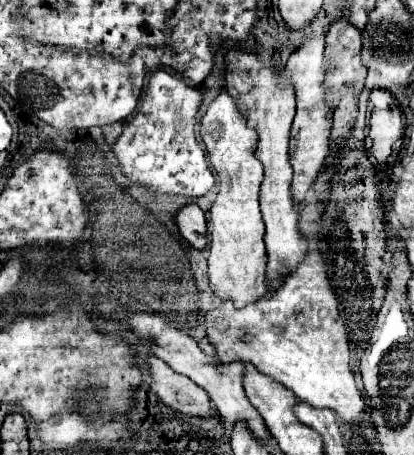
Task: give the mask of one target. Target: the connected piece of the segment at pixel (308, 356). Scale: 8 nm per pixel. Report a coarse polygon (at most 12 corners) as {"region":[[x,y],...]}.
{"region":[[317,232],[277,296],[203,312],[221,362],[251,362],[315,408],[363,398]]}

